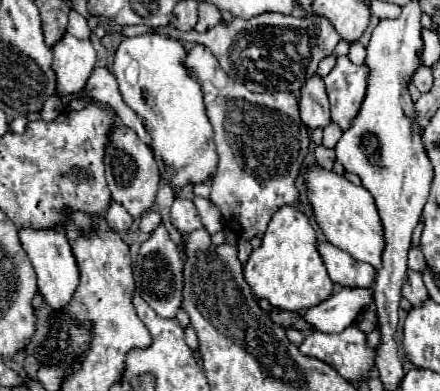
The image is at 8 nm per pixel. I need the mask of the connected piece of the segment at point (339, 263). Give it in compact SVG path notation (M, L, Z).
M319 243L319 253L325 261L327 273L333 283L343 287L371 287L375 281L375 269L369 263L355 261L349 253L337 249L331 243Z

